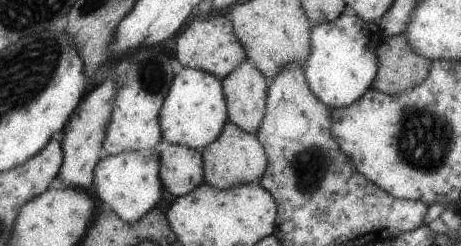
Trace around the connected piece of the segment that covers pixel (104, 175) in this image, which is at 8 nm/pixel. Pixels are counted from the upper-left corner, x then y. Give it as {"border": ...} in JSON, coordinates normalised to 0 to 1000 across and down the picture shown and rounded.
{"border":[[[297,610],[221,638],[206,675],[195,776],[219,850],[245,854],[267,898],[286,911],[349,833],[356,752],[345,711],[345,634],[336,610]]]}

